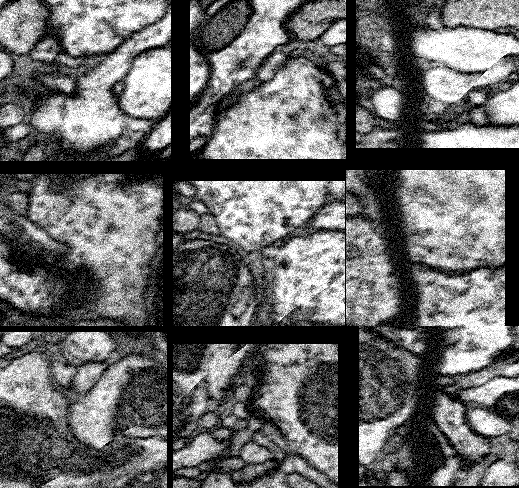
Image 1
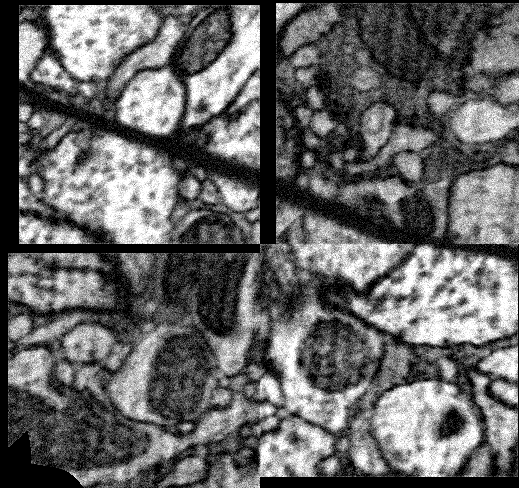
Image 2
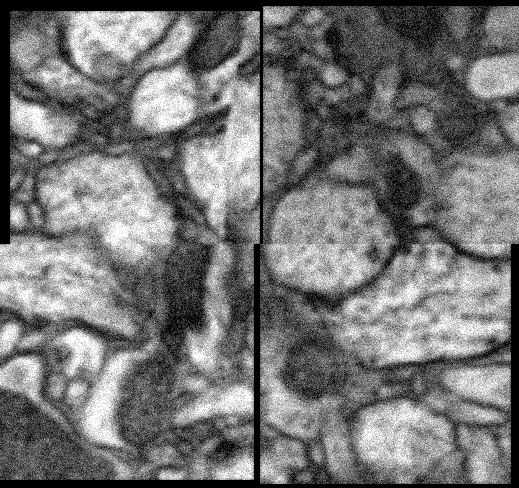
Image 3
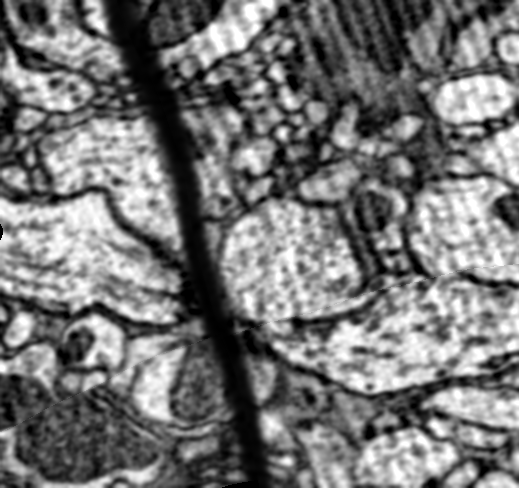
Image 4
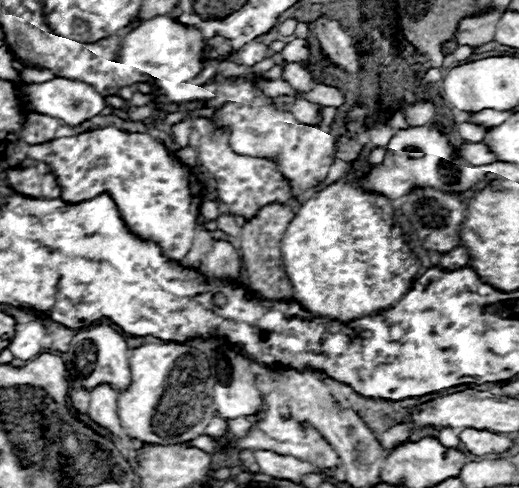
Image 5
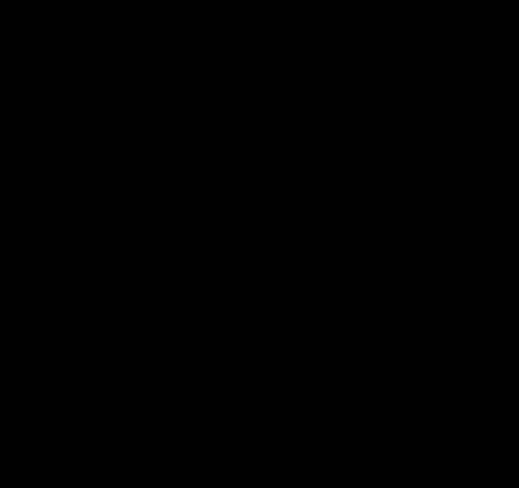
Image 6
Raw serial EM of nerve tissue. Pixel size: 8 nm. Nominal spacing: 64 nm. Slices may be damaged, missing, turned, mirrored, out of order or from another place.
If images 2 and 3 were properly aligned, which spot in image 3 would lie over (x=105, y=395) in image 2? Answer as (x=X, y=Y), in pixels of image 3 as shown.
(x=66, y=423)

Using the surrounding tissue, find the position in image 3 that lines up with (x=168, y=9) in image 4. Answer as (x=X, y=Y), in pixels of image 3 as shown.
(x=228, y=22)

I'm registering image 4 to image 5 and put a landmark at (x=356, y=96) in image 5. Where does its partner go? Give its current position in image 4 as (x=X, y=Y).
(x=345, y=111)

